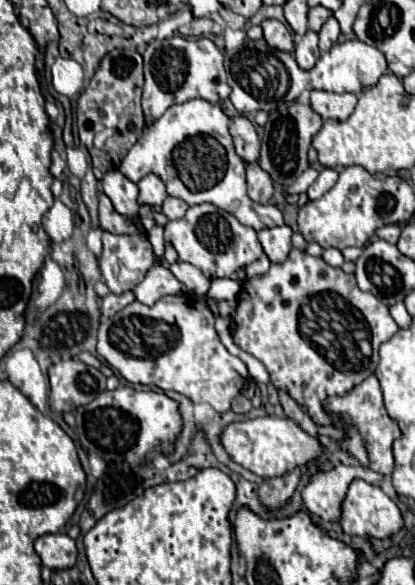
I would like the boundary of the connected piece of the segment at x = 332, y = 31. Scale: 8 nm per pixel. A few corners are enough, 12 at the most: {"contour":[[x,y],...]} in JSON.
{"contour":[[329,17],[319,31],[319,49],[325,53],[339,39],[339,23]]}

